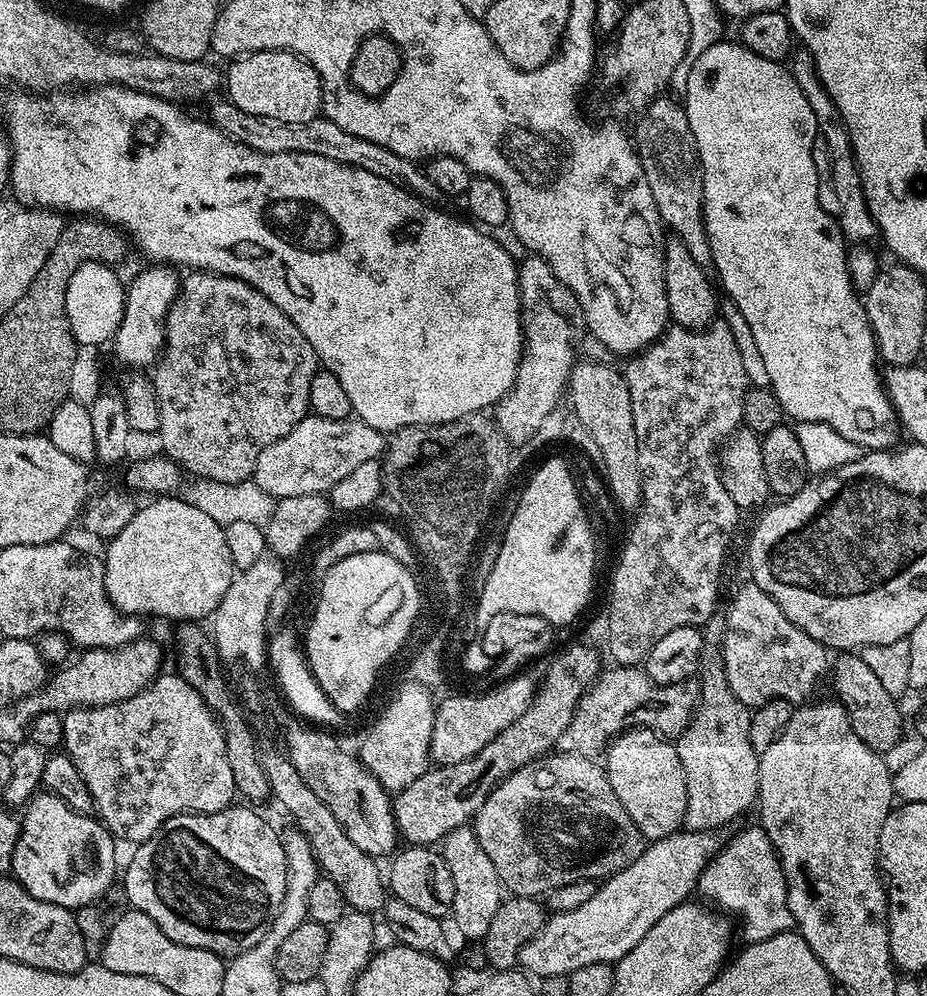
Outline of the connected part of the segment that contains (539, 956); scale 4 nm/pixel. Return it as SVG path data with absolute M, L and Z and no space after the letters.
M681 829L664 839L651 841L642 855L614 876L609 876L598 887L593 898L575 910L553 913L543 927L519 950L517 963L529 975L539 979L568 976L579 967L593 962L614 964L630 952L645 937L646 931L654 926L663 915L685 903L695 893L702 870L720 851L722 839L716 832L689 832Z

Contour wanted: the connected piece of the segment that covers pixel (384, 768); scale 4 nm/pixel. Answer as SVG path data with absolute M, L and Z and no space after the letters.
M412 684L404 688L384 708L384 713L373 722L360 744L358 759L365 770L374 774L378 782L389 793L401 792L414 778L422 778L422 774L430 767L430 734L434 730L436 704L432 696L424 688Z

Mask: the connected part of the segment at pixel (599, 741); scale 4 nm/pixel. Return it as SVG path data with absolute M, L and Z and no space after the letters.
M605 667L580 699L574 718L570 718L570 726L566 726L562 733L559 751L596 758L621 732L630 728L648 728L665 738L681 736L699 702L699 679L683 680L677 684L656 684L639 667Z

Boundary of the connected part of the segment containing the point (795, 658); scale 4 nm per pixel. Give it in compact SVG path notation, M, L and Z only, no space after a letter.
M745 582L733 594L728 613L723 613L722 619L724 639L720 652L724 655L724 673L738 702L755 710L771 700L785 700L799 706L813 699L812 691L820 675L830 668L829 649L794 626L762 586Z

